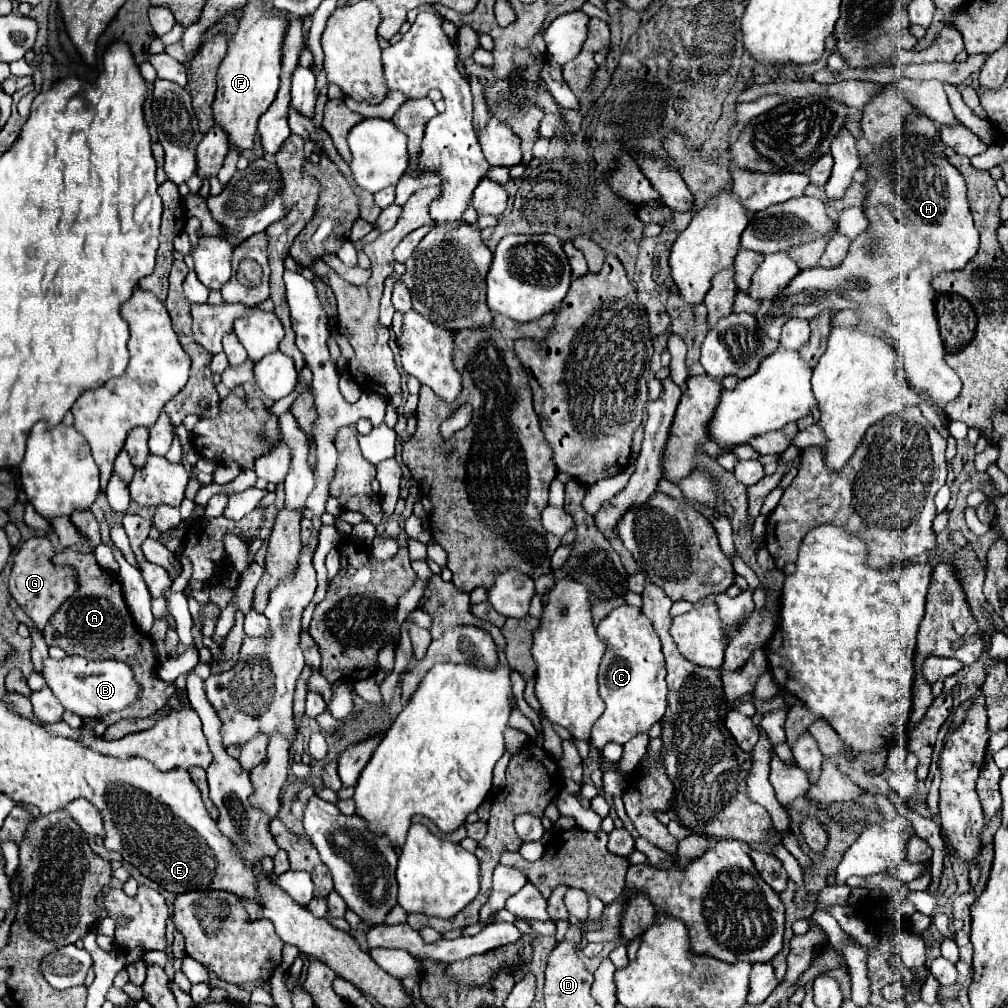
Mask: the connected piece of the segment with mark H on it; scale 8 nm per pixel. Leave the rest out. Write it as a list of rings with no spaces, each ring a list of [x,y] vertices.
[[[913,109],[913,119],[909,119],[909,123],[903,123],[901,131],[889,145],[879,147],[869,155],[861,155],[861,161],[869,169],[871,179],[863,207],[869,227],[851,243],[849,255],[839,267],[805,269],[789,283],[789,287],[785,287],[785,291],[789,293],[777,299],[763,301],[757,311],[757,325],[771,339],[779,341],[783,323],[793,317],[811,321],[823,311],[837,313],[843,309],[855,309],[859,311],[861,319],[865,319],[871,327],[883,331],[899,343],[899,353],[911,387],[929,395],[929,399],[933,399],[937,407],[945,407],[961,393],[961,379],[943,359],[945,347],[939,335],[935,315],[935,291],[931,287],[931,279],[943,271],[955,271],[965,267],[977,253],[979,233],[973,227],[963,175],[945,159],[945,143],[941,143],[937,127],[939,125],[935,121]]]

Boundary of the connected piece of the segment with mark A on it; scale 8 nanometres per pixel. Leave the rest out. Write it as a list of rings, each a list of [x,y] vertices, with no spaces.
[[[66,549],[62,553],[56,554],[51,559],[55,565],[73,565],[79,571],[79,589],[77,593],[61,605],[61,609],[53,615],[53,619],[49,619],[43,635],[47,645],[55,645],[61,647],[67,655],[81,655],[85,659],[119,659],[125,661],[127,665],[131,665],[131,669],[135,671],[137,683],[141,683],[141,701],[133,703],[131,707],[119,711],[119,713],[109,713],[105,719],[105,725],[115,723],[117,719],[123,717],[149,717],[153,715],[153,711],[161,709],[163,703],[169,701],[169,695],[173,695],[175,687],[171,683],[165,683],[159,679],[157,675],[157,657],[153,655],[153,639],[151,635],[143,633],[125,603],[123,591],[121,591],[121,583],[111,575],[111,571],[103,569],[97,565],[95,555],[83,555],[83,553],[75,553],[71,549]]]

